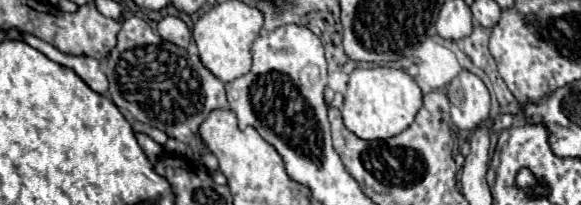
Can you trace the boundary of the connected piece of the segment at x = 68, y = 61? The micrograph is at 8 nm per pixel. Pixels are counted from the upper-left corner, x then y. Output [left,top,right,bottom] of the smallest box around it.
[22,34,108,94]

